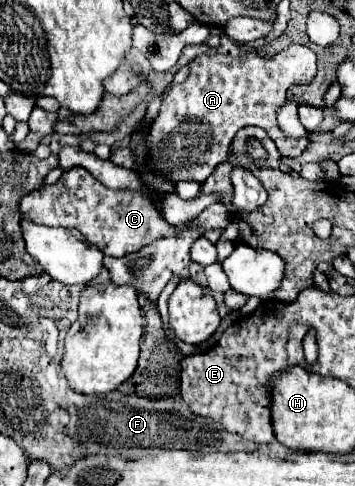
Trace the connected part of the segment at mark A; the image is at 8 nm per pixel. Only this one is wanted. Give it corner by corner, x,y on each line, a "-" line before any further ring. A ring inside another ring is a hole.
291,45
273,59
261,59
253,53
243,59
233,59
221,53
193,59
189,77
179,85
171,85
163,93
159,115
151,123
151,131
145,135
149,153
147,167
173,183
205,183
213,169
227,159
233,135
245,125
263,127
283,157
301,155
307,147
307,139
283,135
277,123
277,111
287,101
287,89
293,83
311,83
315,73
317,55
305,45

